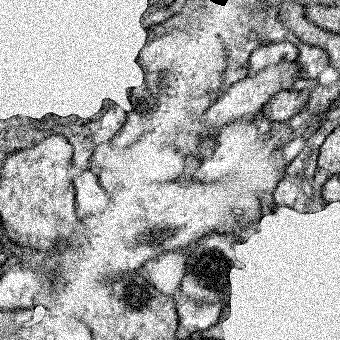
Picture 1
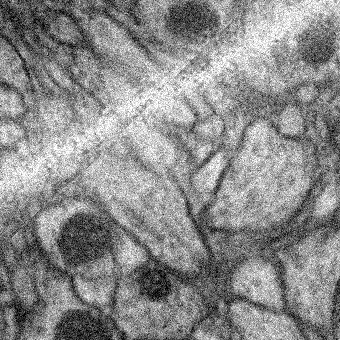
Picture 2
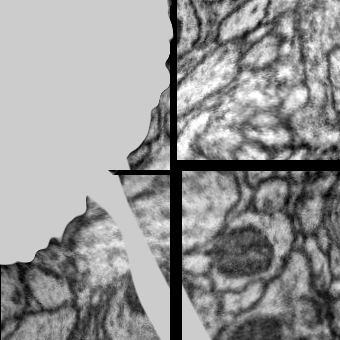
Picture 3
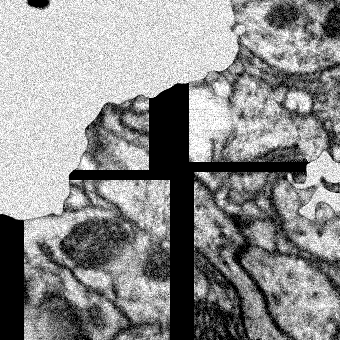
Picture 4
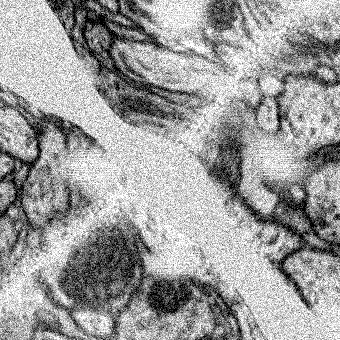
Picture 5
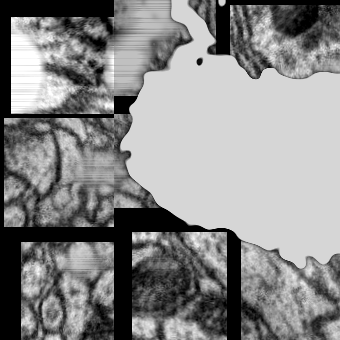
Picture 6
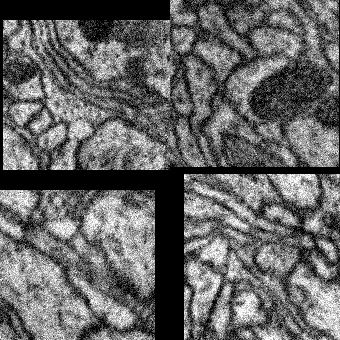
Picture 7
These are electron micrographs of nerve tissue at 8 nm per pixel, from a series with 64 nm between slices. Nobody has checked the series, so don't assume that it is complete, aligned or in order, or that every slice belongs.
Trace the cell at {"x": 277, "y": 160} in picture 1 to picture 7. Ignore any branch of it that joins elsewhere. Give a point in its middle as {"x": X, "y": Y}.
{"x": 241, "y": 16}

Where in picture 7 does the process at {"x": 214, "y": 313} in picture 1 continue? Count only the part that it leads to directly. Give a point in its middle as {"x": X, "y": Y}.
{"x": 271, "y": 131}

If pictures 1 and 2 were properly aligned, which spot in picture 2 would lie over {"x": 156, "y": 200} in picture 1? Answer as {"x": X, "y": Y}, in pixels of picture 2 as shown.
{"x": 142, "y": 182}

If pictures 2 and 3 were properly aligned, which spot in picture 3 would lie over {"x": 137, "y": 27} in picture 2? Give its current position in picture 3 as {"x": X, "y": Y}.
{"x": 199, "y": 52}

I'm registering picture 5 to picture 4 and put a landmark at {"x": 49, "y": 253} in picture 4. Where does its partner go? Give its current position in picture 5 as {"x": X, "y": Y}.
{"x": 47, "y": 286}

